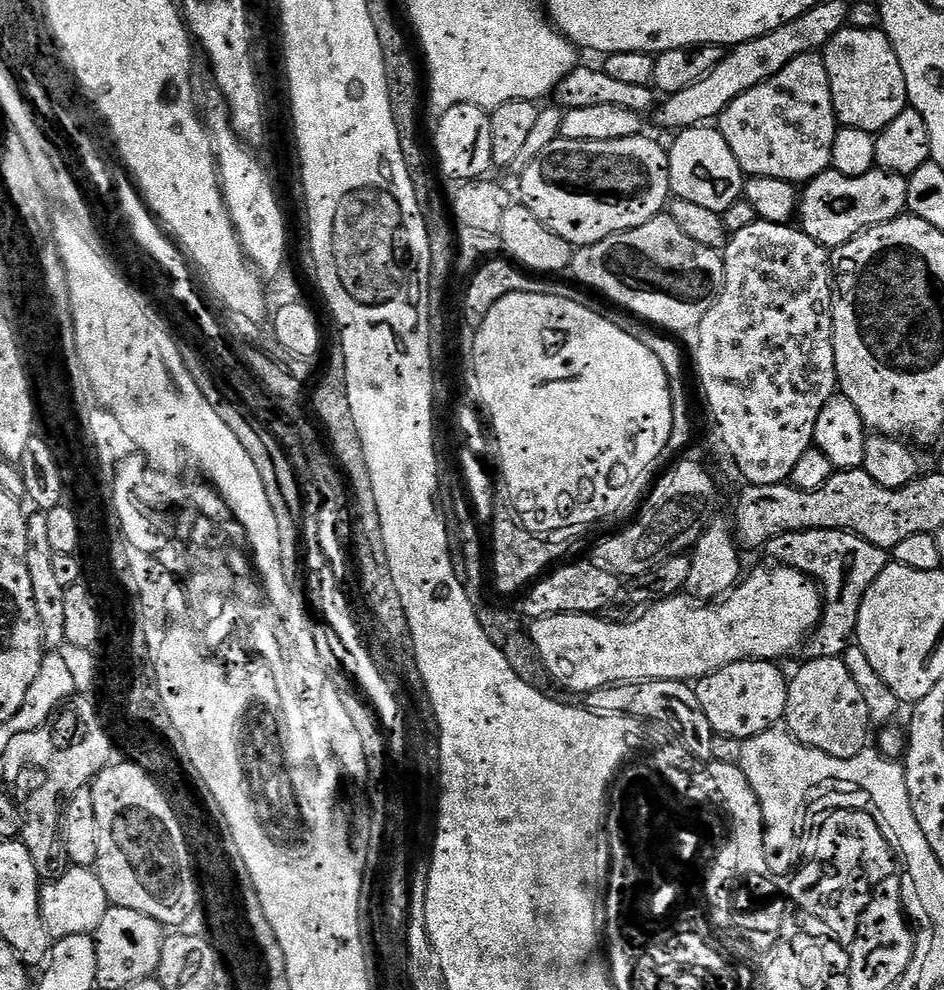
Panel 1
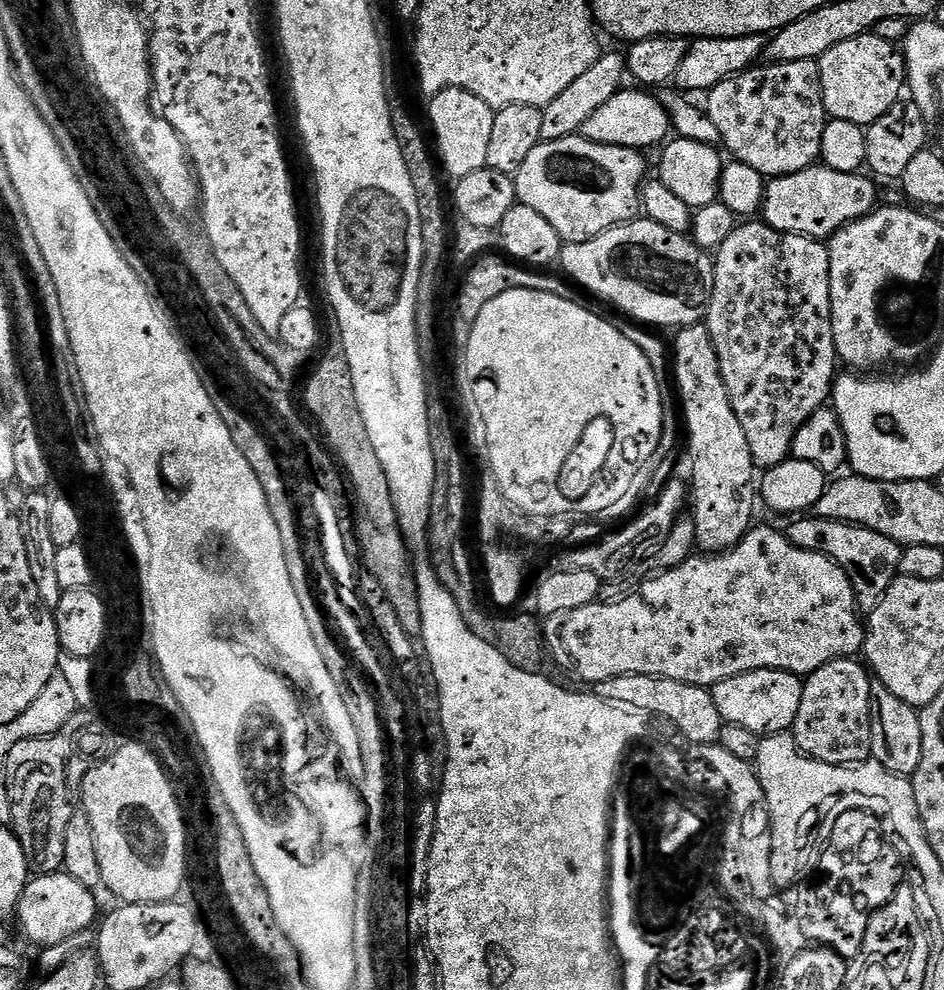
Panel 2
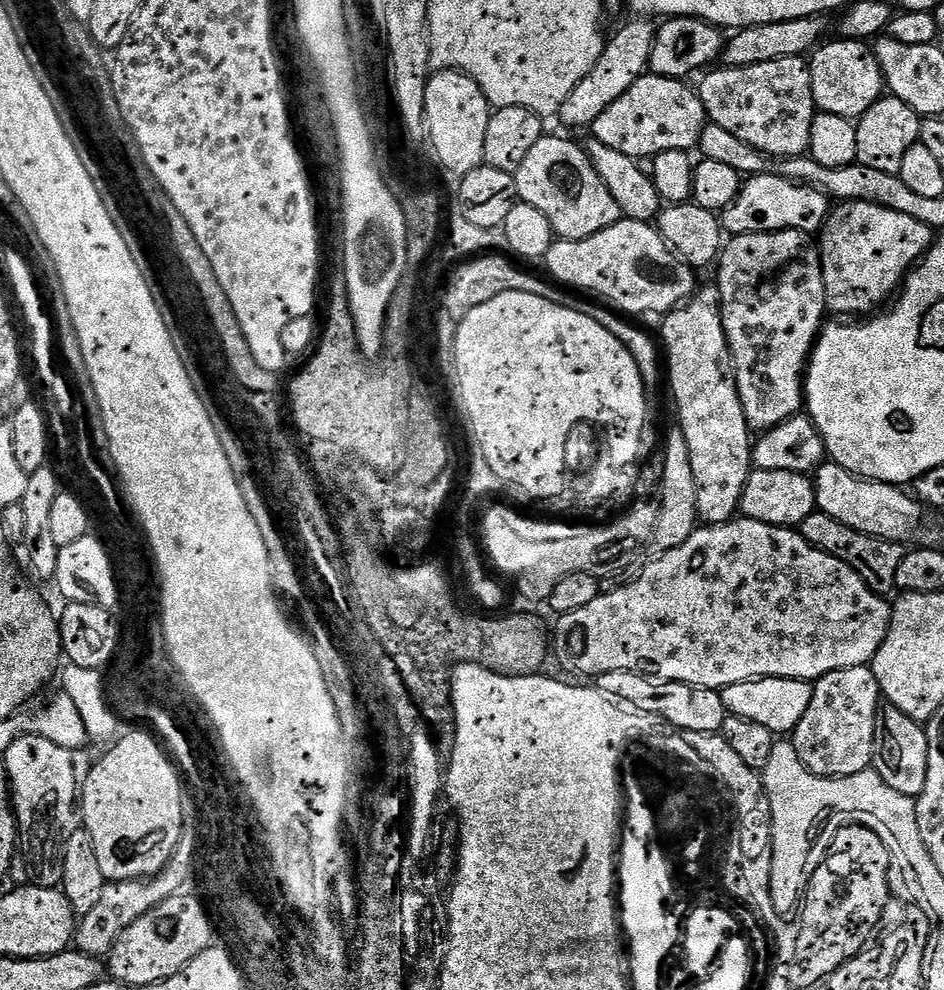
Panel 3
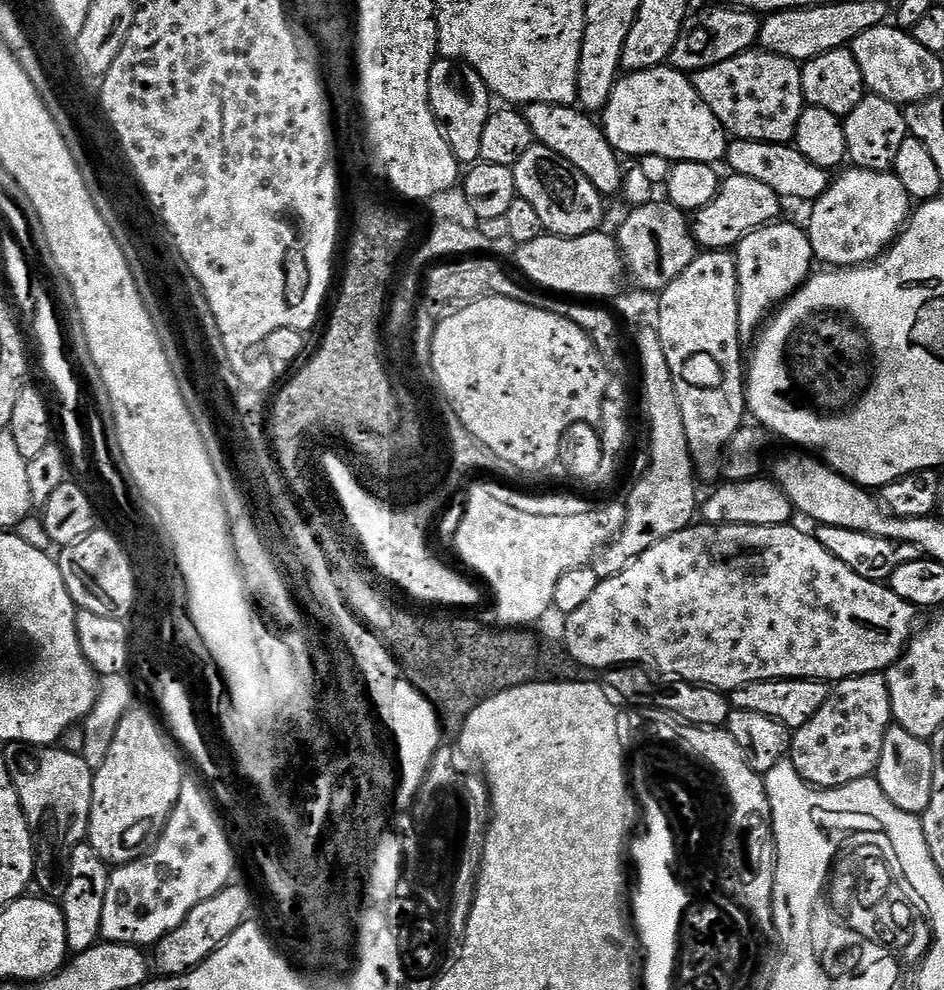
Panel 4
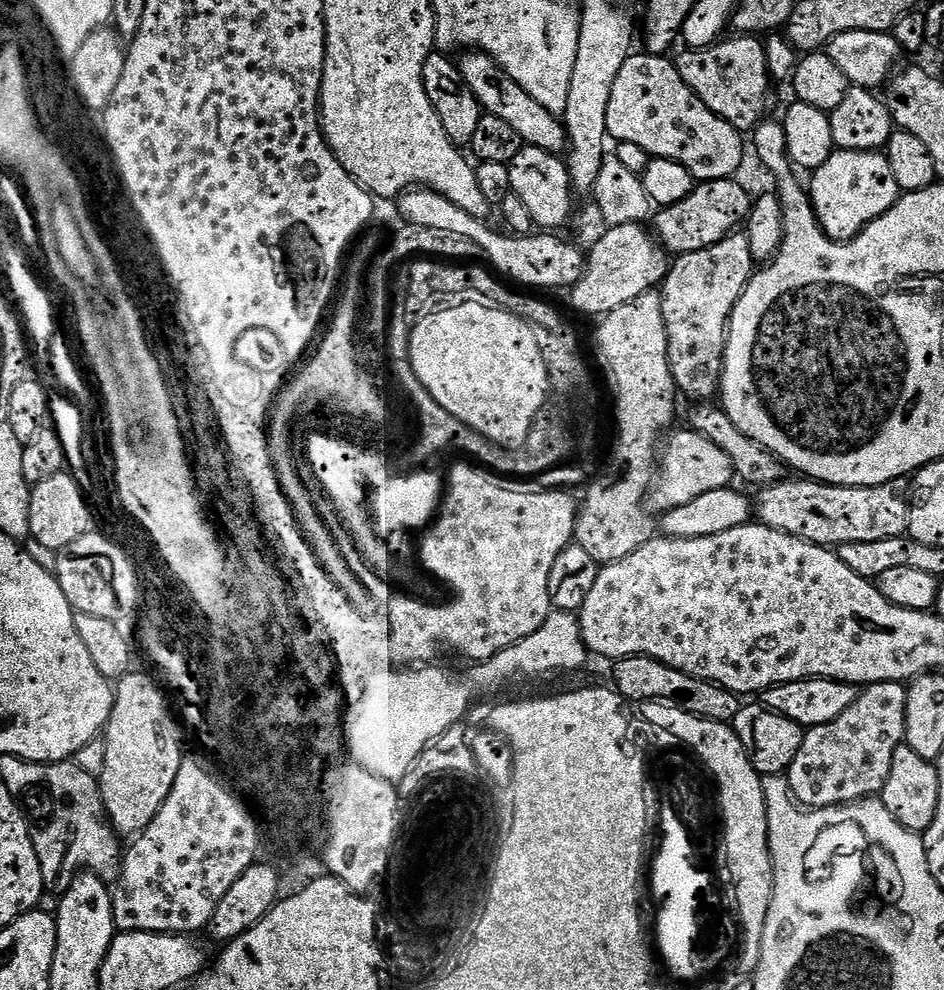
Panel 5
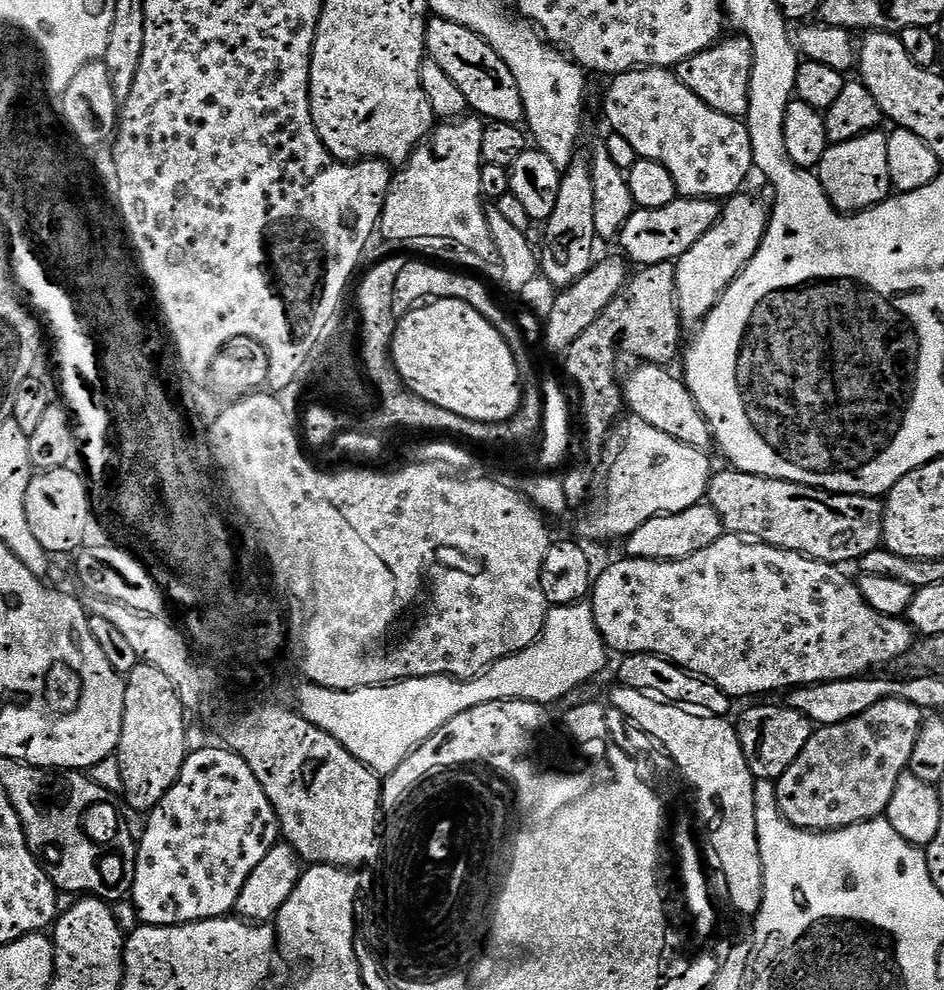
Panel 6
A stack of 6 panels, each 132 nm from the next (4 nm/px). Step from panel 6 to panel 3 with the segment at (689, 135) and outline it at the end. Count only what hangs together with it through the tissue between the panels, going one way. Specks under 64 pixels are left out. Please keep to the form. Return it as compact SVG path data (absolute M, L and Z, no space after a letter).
M646 74L614 102L592 124L591 135L602 146L618 150L618 154L634 157L656 157L664 151L687 153L695 149L706 123L704 103L695 87L687 88L684 80L671 80Z

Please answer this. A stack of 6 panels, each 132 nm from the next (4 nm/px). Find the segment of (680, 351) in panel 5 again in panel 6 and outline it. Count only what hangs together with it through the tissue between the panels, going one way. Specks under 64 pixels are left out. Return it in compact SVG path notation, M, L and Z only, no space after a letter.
M744 195L731 197L721 207L718 222L675 261L676 305L685 325L699 326L704 323L720 300L720 295L735 282L750 258L754 258L764 232L768 229L770 212L766 204L764 208L762 201Z

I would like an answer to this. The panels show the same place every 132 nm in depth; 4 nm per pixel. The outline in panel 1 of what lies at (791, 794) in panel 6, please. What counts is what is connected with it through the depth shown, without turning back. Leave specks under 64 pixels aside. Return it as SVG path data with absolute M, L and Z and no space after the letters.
M823 656L817 660L805 659L803 663L804 665L796 673L791 673L788 682L788 697L783 719L787 731L791 732L807 748L817 748L819 752L825 752L834 758L849 760L858 754L869 751L868 739L871 738L872 731L874 731L870 718L870 706L866 706L866 698L862 696L858 682L854 682L854 674L850 674L843 659L839 656L834 658Z

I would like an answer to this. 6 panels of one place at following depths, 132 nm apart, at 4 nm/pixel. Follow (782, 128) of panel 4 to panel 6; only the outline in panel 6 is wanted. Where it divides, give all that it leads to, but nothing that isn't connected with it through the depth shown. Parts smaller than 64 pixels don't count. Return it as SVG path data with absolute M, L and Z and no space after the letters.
M736 34L733 37L733 40L721 39L713 48L686 58L676 65L674 71L682 86L686 86L686 90L691 90L693 94L698 94L706 106L718 110L718 114L744 118L747 117L750 106L750 74L754 66L754 54L752 43L744 39L743 35Z

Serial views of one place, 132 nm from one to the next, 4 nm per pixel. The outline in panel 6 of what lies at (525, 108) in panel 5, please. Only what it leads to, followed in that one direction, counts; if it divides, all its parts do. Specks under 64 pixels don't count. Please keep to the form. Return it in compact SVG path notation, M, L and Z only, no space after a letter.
M433 15L428 22L426 56L427 59L438 62L443 72L450 74L450 79L458 85L458 90L466 94L469 109L477 117L488 122L507 124L520 124L525 119L522 90L518 88L518 82L514 82L510 66L506 66L506 62L498 58L498 50L494 50L486 38L474 34L474 30L466 30L466 26L458 26Z

